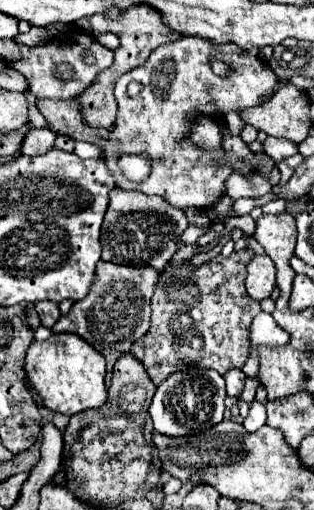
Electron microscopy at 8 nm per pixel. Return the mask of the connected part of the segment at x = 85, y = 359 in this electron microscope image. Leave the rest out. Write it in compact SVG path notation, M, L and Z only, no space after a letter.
M53 333L47 341L33 341L25 357L27 381L43 397L43 405L55 413L75 415L85 409L101 407L107 399L105 357L85 339L71 333Z

